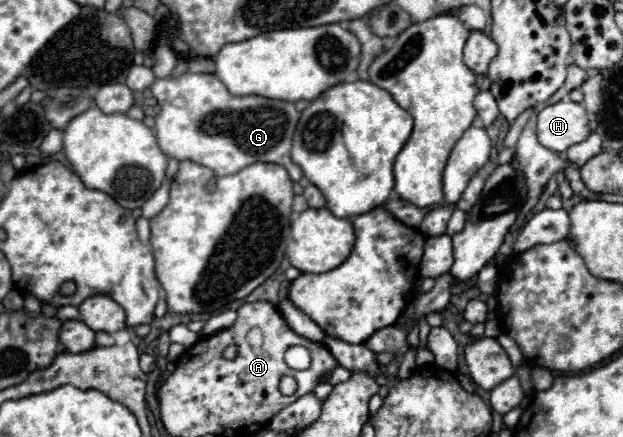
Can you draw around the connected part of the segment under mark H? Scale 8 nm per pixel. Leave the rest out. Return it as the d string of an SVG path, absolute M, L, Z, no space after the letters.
M562 99L538 113L536 133L544 147L562 153L590 135L588 113L580 103Z

